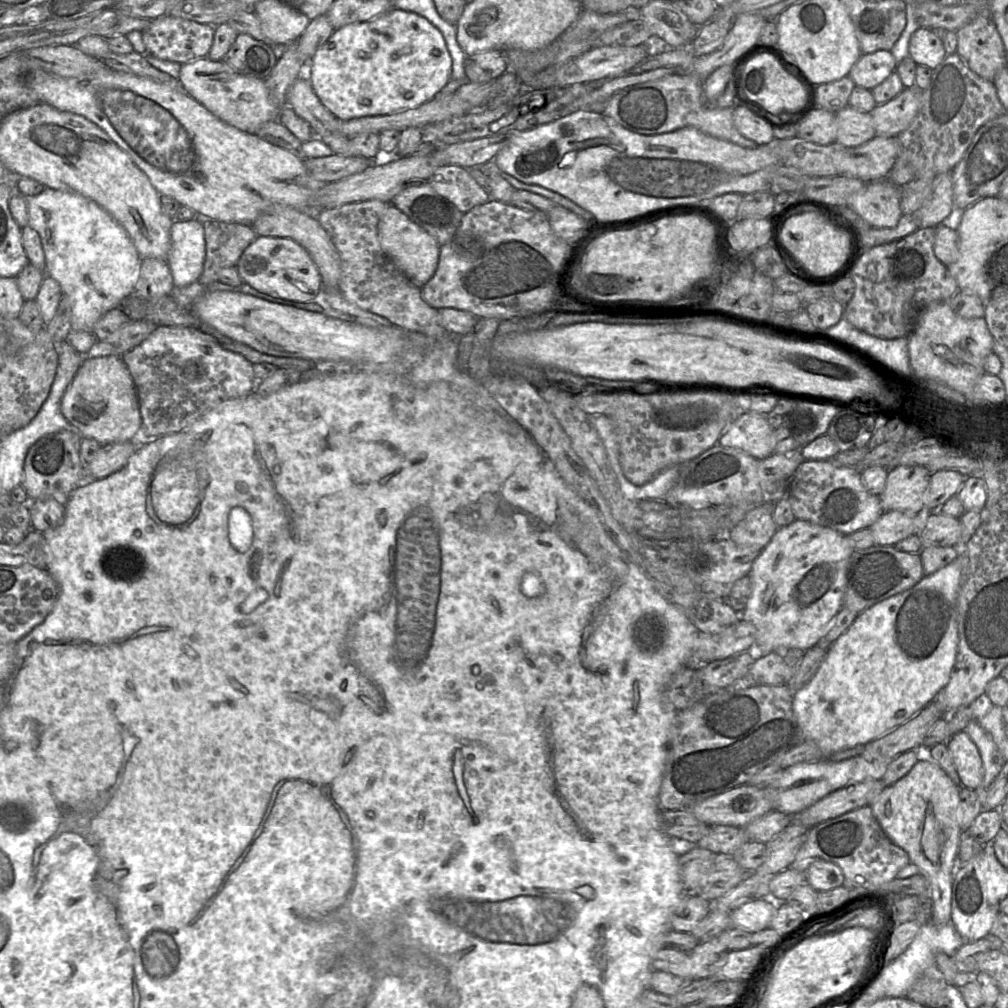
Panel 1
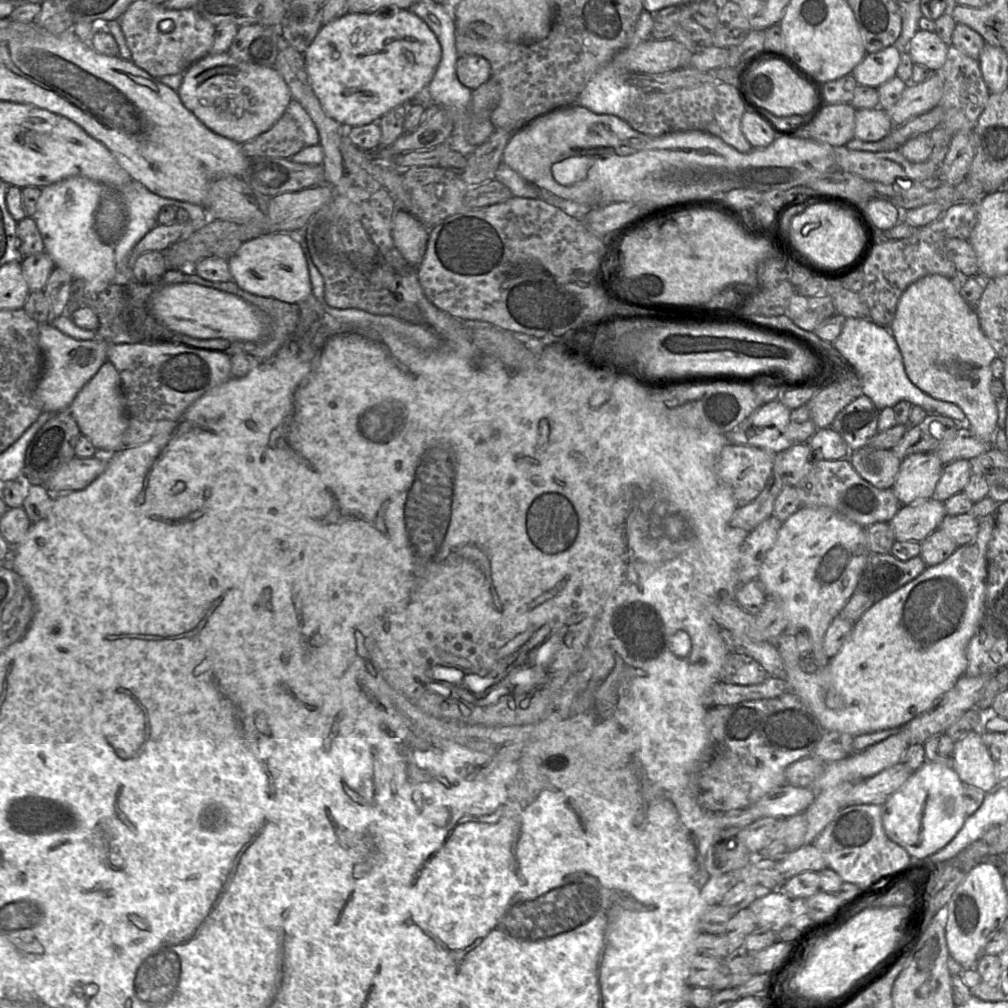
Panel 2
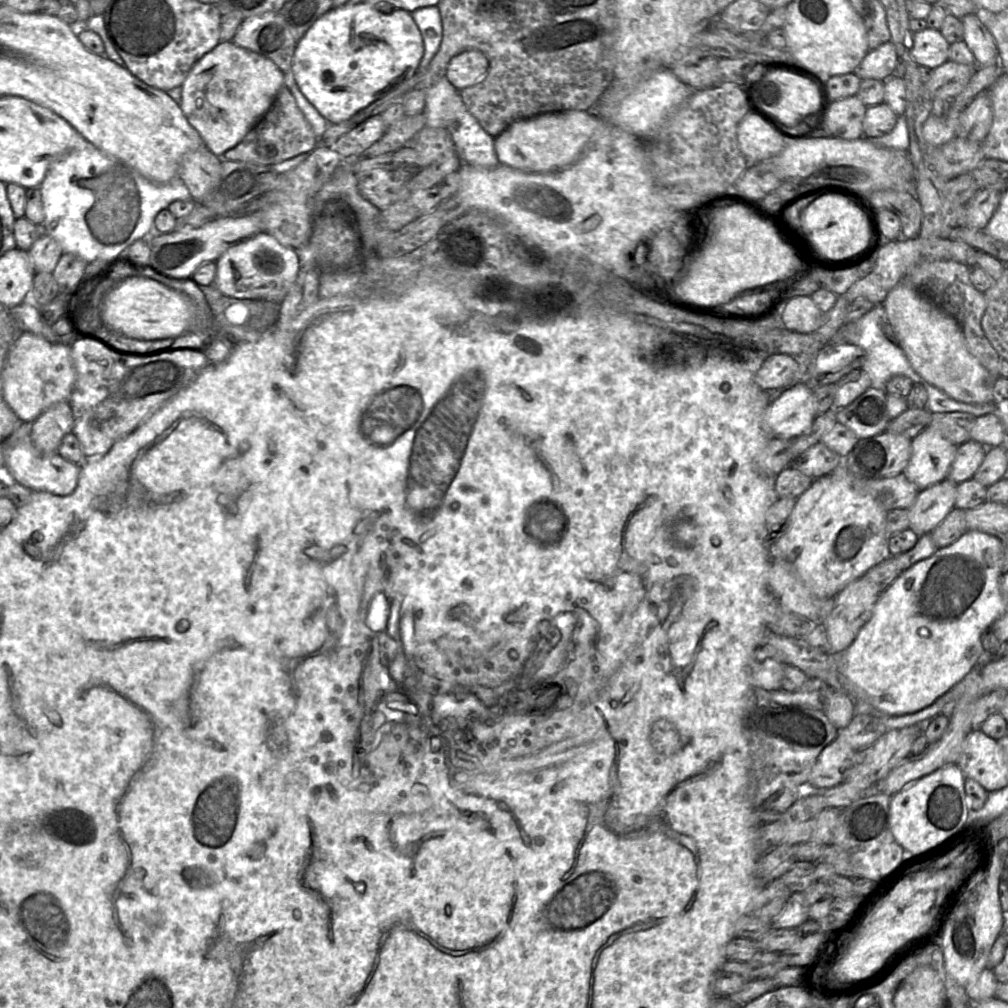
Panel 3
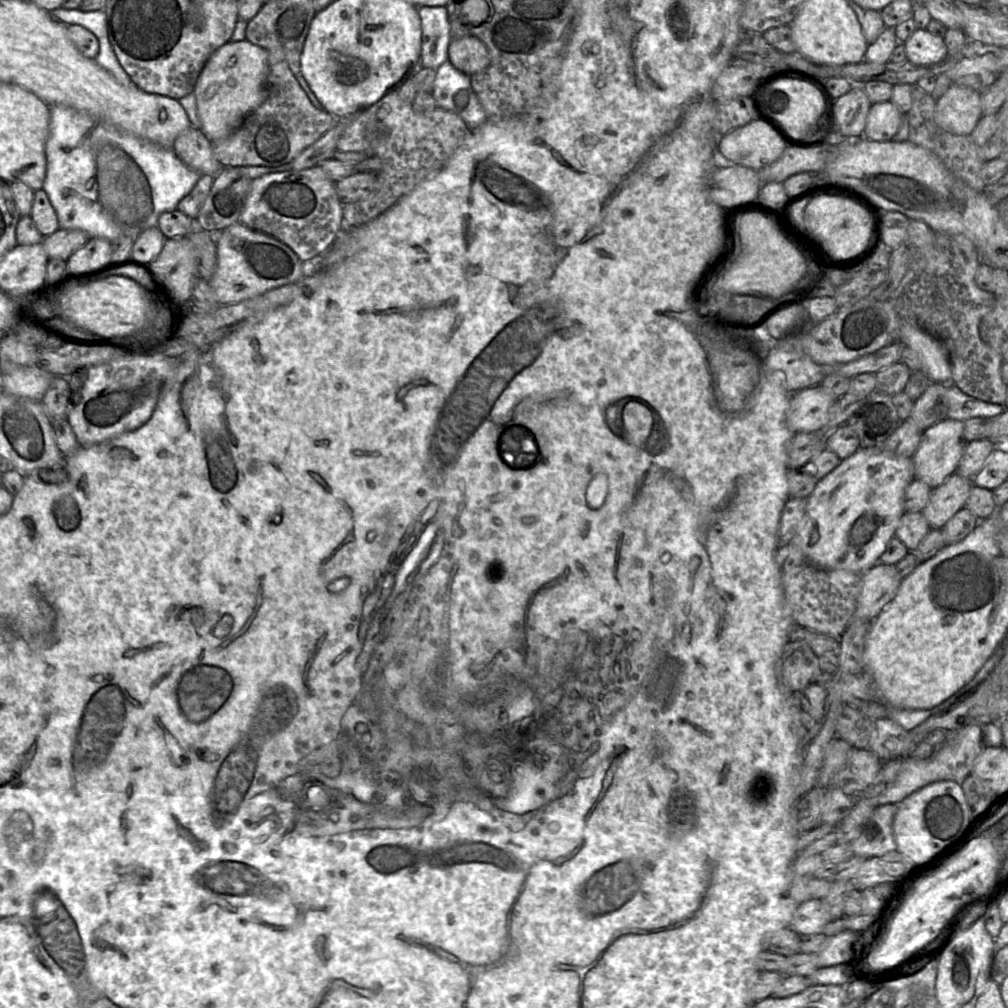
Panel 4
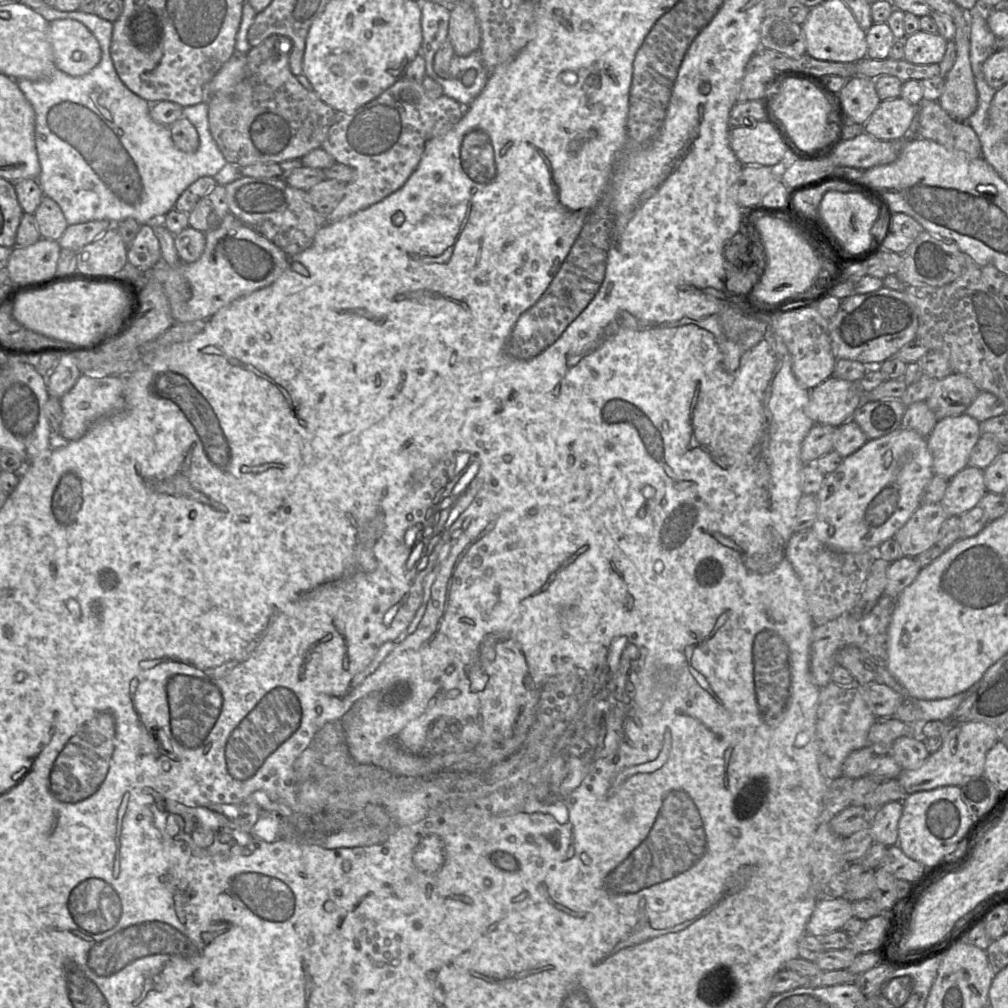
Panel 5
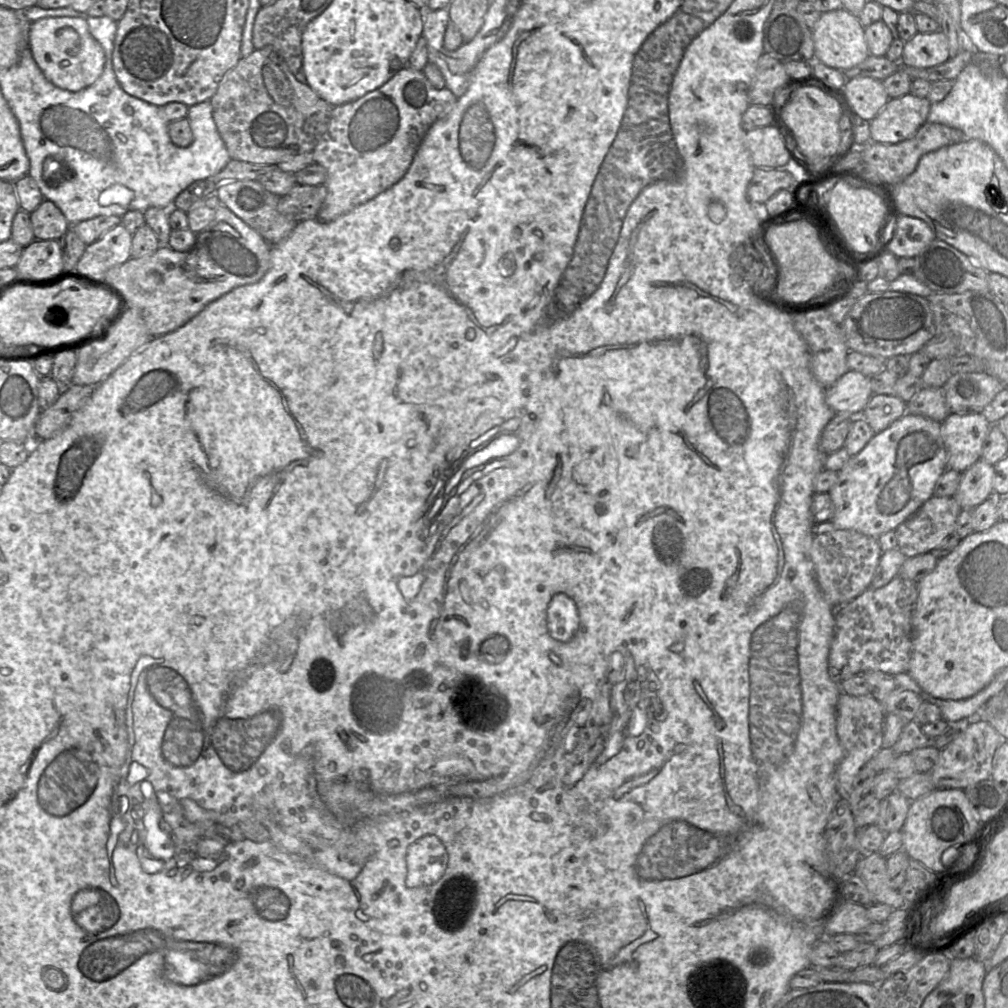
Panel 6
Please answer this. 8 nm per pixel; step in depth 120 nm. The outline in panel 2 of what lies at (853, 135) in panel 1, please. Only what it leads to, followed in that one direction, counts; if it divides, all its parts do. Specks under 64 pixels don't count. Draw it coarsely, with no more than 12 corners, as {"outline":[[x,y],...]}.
{"outline":[[880,107],[857,109],[856,139],[877,142],[894,127]]}

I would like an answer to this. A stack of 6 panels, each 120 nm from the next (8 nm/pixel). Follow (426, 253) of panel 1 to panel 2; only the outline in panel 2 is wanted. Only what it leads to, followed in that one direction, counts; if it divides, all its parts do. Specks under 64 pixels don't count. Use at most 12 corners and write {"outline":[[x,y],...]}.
{"outline":[[404,209],[393,216],[392,236],[417,268],[429,229]]}

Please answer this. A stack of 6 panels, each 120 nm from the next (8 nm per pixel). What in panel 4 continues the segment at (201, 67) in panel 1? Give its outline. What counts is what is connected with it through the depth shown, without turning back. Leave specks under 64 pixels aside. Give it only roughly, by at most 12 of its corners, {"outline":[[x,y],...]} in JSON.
{"outline":[[230,40],[192,92],[200,130],[228,137],[264,102],[267,51]]}

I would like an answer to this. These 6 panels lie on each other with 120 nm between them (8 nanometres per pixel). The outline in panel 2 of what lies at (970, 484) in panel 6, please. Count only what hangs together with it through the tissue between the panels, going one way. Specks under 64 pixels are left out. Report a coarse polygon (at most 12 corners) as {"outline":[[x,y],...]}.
{"outline":[[944,502],[902,505],[889,523],[896,541],[922,542],[939,528]]}

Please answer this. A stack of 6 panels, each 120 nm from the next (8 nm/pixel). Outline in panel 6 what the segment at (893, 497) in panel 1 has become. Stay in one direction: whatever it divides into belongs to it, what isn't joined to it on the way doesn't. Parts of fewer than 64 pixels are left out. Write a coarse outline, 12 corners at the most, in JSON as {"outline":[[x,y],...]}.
{"outline":[[951,412],[941,422],[947,468],[979,460],[991,425],[981,412]]}

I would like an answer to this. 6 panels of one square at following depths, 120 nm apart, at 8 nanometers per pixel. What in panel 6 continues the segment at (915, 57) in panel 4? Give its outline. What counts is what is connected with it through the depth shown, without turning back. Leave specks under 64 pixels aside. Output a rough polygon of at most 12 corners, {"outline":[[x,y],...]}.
{"outline":[[941,29],[905,42],[900,65],[930,68],[950,59]]}

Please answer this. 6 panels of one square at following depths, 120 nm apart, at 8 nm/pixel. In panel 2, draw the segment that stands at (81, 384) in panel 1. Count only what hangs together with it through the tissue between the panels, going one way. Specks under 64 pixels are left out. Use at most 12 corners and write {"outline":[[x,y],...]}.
{"outline":[[109,362],[69,407],[101,455],[122,447],[128,416]]}

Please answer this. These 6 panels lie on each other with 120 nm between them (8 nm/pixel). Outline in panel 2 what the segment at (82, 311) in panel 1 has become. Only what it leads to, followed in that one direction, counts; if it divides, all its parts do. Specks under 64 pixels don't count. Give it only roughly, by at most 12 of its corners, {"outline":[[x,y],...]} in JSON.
{"outline":[[135,180],[42,187],[32,218],[94,298],[181,202]]}

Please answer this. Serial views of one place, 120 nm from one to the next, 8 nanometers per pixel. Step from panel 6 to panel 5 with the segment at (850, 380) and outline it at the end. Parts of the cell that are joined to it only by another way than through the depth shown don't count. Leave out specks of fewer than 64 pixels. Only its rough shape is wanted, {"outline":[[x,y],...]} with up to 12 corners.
{"outline":[[831,376],[810,390],[805,413],[836,428],[862,403],[857,383]]}

